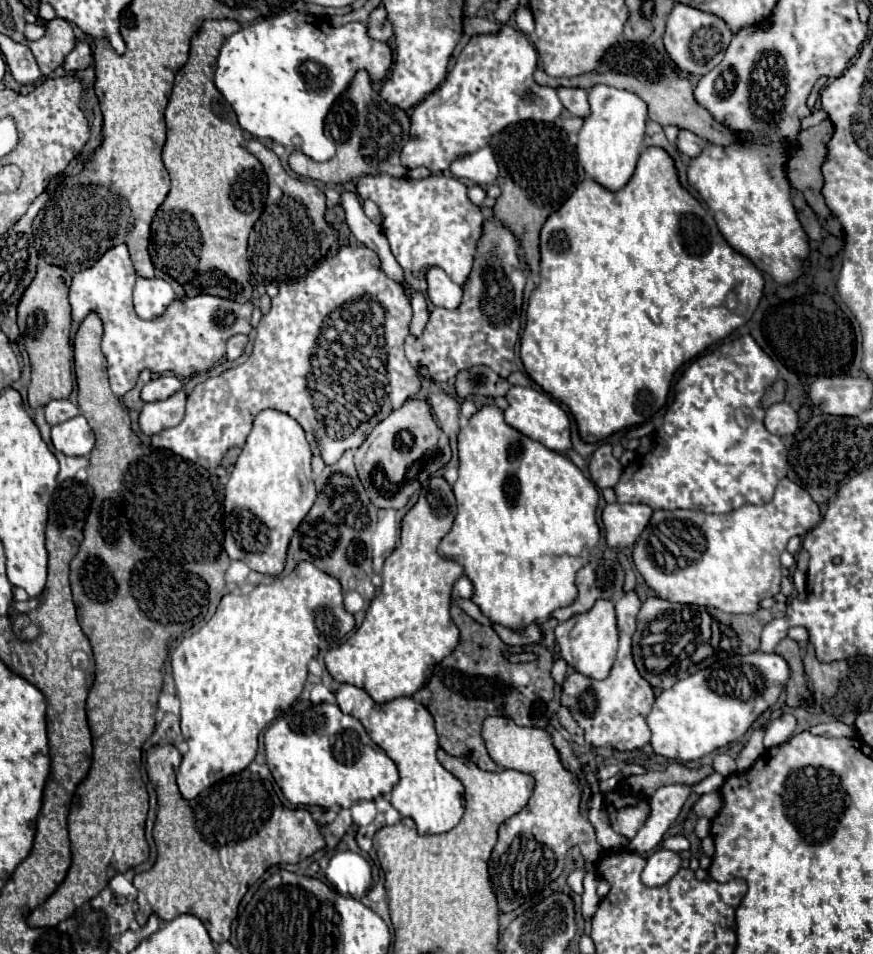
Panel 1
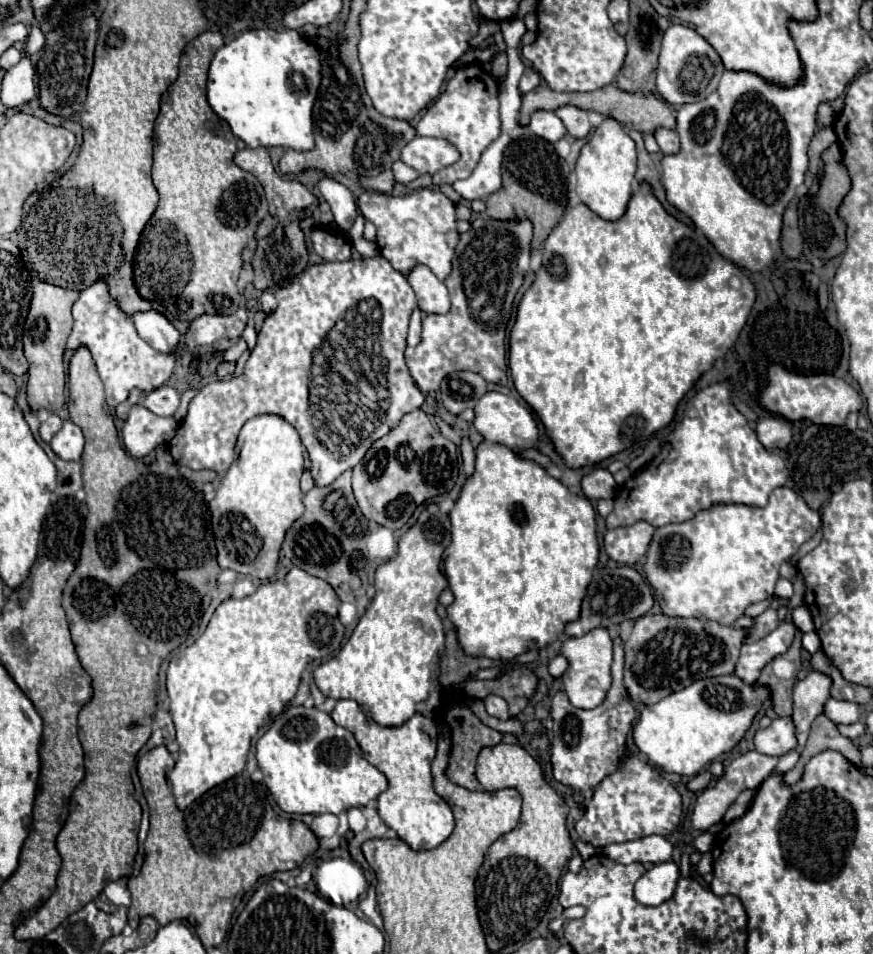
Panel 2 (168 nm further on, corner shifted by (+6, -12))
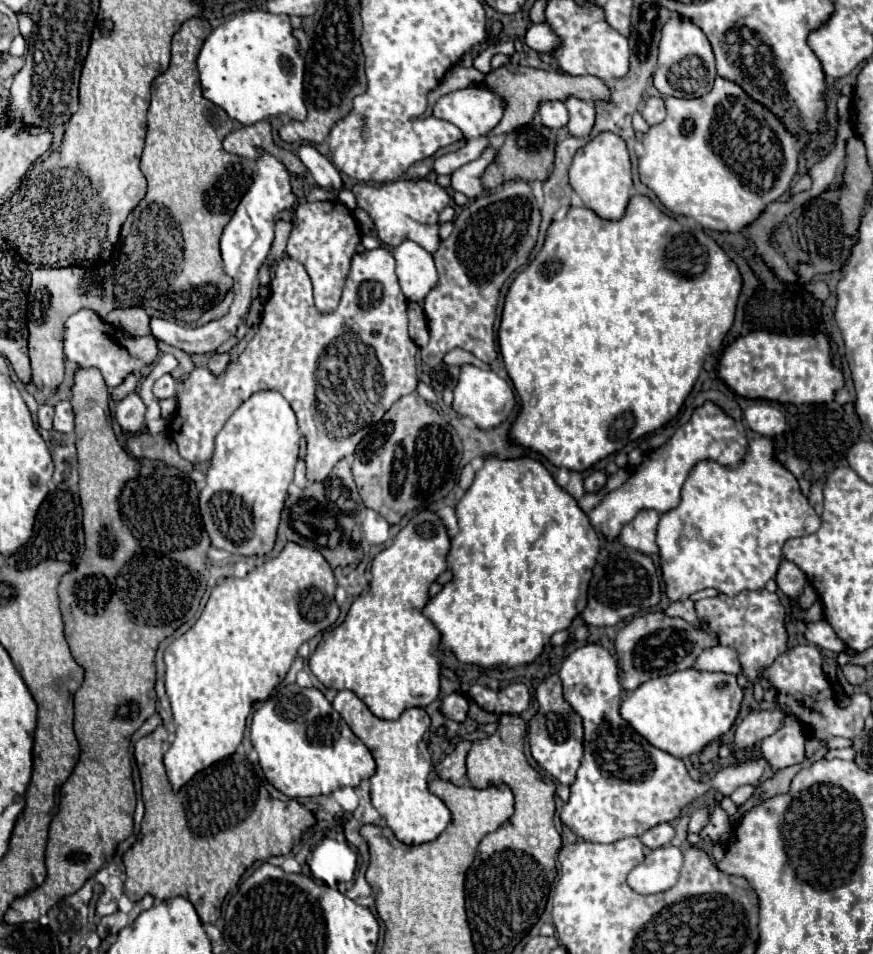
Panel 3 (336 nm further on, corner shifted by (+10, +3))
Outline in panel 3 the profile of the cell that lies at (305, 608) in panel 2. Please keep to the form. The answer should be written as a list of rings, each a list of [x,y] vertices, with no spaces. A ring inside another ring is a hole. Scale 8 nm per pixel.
[[[289,542],[283,552],[249,572],[245,578],[225,578],[219,582],[199,620],[165,650],[165,688],[173,710],[175,740],[165,752],[165,768],[173,790],[185,786],[197,772],[231,756],[243,740],[245,720],[253,704],[267,700],[269,694],[287,676],[291,662],[303,642],[311,640],[339,618],[335,604],[335,578],[327,560],[311,548]]]

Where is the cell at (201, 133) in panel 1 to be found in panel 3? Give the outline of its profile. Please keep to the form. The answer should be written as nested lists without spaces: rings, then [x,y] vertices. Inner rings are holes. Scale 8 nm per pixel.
[[[189,18],[187,22],[183,22],[179,32],[173,36],[171,64],[167,72],[159,74],[153,80],[147,113],[147,142],[141,158],[141,172],[149,182],[149,190],[121,228],[121,244],[115,256],[115,266],[99,266],[91,270],[79,266],[39,268],[31,274],[27,302],[29,358],[31,382],[39,390],[55,390],[63,382],[61,336],[65,320],[79,308],[93,308],[105,320],[107,312],[111,312],[115,306],[143,306],[167,312],[177,320],[195,322],[203,312],[219,304],[233,286],[233,278],[223,270],[219,238],[223,228],[231,220],[237,204],[251,188],[251,182],[255,178],[255,162],[227,154],[223,150],[223,140],[233,130],[233,122],[221,108],[217,108],[201,94],[197,54],[211,30],[211,24],[203,18]]]

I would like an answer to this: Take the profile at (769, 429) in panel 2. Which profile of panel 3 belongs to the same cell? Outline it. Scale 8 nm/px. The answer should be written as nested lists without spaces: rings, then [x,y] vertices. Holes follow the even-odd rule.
[[[755,402],[745,410],[747,426],[761,436],[777,436],[787,428],[786,418],[775,402]]]

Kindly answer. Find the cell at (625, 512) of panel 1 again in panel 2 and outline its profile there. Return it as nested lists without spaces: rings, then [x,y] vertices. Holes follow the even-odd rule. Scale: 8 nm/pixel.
[[[639,521],[631,527],[619,527],[619,529],[607,531],[605,551],[617,563],[635,565],[647,555],[653,533],[655,533],[655,527],[645,521]]]

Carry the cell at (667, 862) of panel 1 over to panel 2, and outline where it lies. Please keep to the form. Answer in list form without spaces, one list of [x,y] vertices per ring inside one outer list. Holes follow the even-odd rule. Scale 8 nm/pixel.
[[[657,863],[635,883],[635,899],[647,907],[661,905],[673,897],[679,877],[681,875],[677,863]]]

